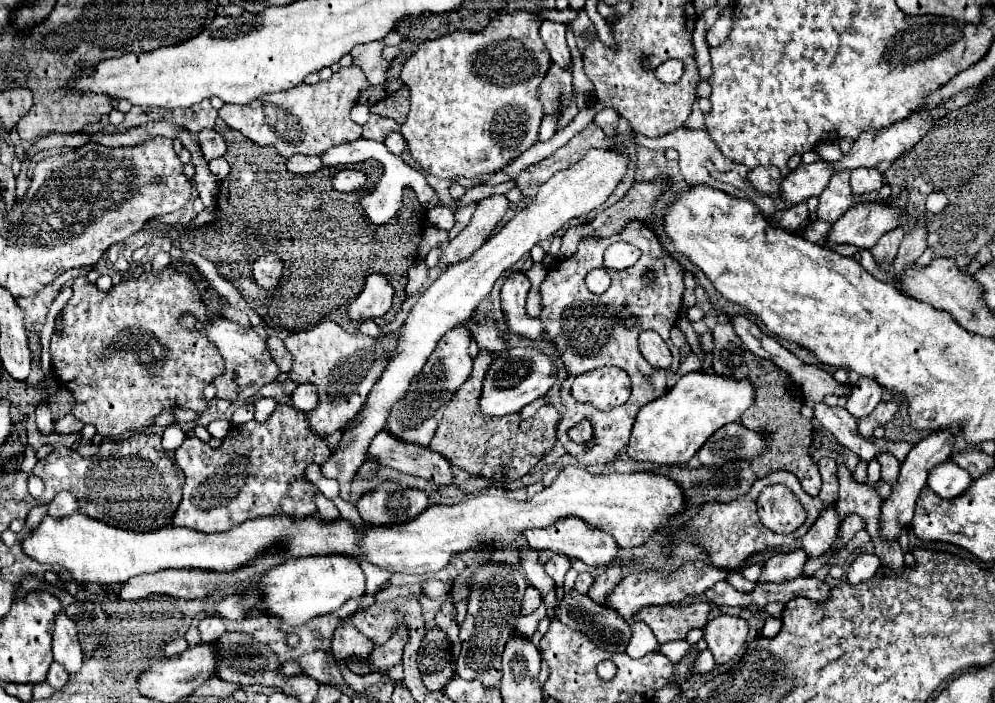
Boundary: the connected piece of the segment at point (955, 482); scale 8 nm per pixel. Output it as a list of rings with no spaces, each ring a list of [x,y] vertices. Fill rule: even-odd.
[[[949,459],[929,471],[927,477],[927,485],[943,499],[953,499],[955,495],[961,495],[971,485],[971,481],[971,475],[967,475],[967,471],[963,471]]]

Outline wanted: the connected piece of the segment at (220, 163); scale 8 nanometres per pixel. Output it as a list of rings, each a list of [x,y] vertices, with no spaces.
[[[219,157],[219,159],[215,159],[215,161],[209,163],[209,169],[217,175],[217,179],[225,179],[227,173],[229,173],[229,163],[223,157]]]

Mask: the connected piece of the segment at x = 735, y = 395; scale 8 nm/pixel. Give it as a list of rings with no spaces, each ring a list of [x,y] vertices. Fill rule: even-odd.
[[[703,371],[683,375],[667,395],[647,403],[635,421],[627,455],[635,461],[649,461],[655,465],[677,465],[687,463],[703,443],[723,425],[739,421],[743,411],[753,403],[753,389],[747,379],[735,381],[707,375]]]

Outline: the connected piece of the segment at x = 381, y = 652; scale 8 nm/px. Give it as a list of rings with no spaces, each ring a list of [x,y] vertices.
[[[399,627],[399,631],[395,631],[385,645],[375,645],[375,651],[369,657],[369,663],[373,663],[377,669],[389,669],[397,665],[403,655],[405,641],[407,641],[407,629]]]

